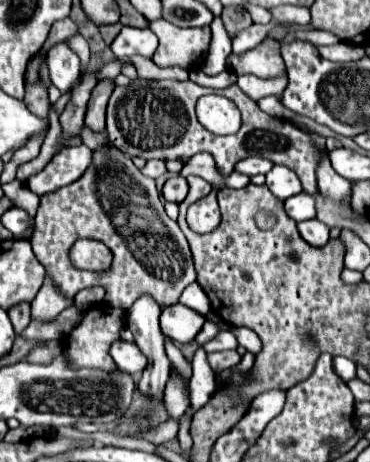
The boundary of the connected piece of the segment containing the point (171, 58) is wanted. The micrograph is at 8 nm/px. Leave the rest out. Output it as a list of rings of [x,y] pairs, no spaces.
[[[164,19],[150,23],[150,29],[160,39],[154,53],[154,63],[160,67],[200,67],[206,59],[212,39],[210,27],[180,28]]]

